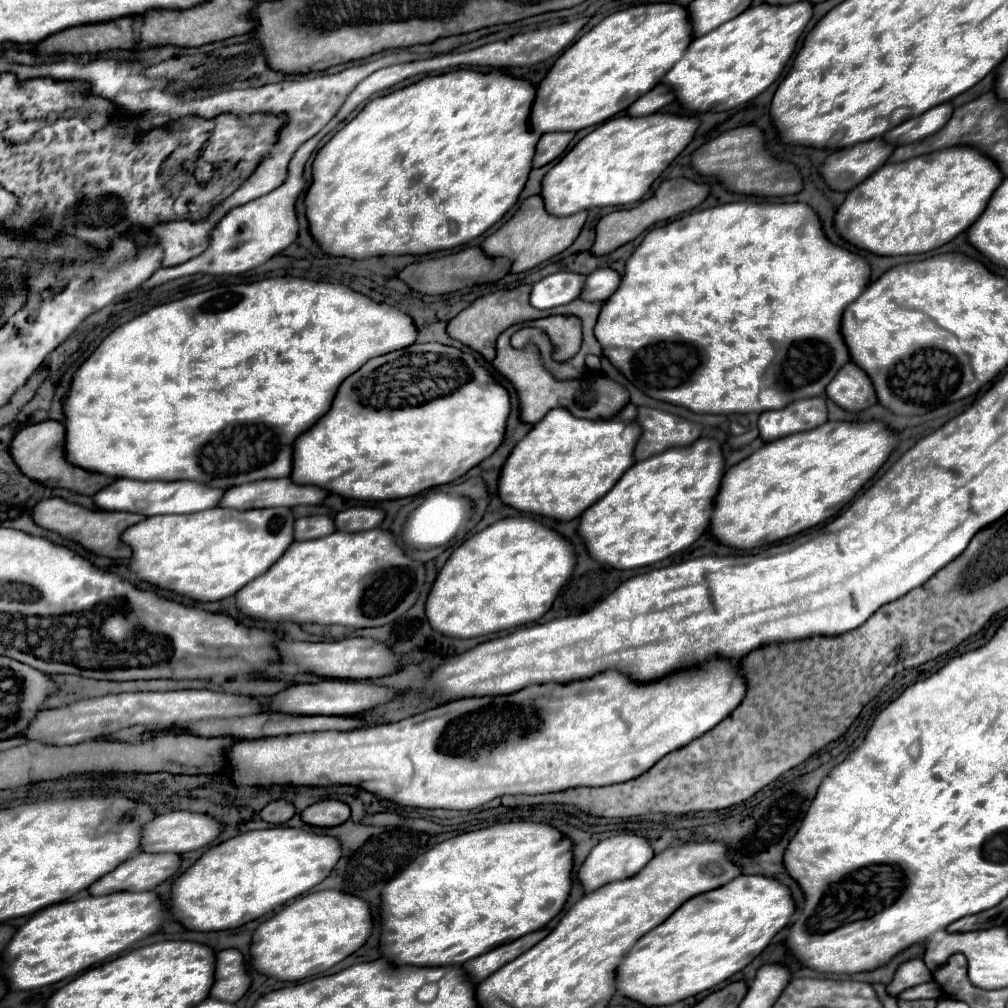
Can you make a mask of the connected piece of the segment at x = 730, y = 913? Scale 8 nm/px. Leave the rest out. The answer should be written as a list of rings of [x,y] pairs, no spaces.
[[[740,875],[718,889],[694,895],[630,947],[616,969],[616,991],[644,1007],[694,997],[742,971],[790,923],[792,913],[788,887],[762,875]]]

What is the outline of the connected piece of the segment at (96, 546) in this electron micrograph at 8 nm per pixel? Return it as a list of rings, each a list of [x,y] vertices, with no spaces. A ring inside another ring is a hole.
[[[44,499],[34,505],[32,519],[38,527],[54,531],[66,539],[72,539],[74,543],[80,543],[84,549],[92,551],[94,555],[110,557],[110,559],[124,559],[130,557],[130,547],[120,541],[122,531],[142,521],[142,515],[136,513],[116,513],[116,511],[90,511],[80,505],[66,503],[64,499]]]

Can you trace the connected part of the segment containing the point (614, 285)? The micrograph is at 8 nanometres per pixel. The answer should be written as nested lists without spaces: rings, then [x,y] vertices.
[[[596,269],[594,273],[590,273],[586,277],[586,283],[584,283],[584,291],[580,293],[580,299],[582,301],[600,301],[604,303],[620,285],[620,275],[614,271],[614,269]]]

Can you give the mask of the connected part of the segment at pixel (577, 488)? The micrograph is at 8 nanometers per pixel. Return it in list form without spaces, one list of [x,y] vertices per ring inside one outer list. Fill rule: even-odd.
[[[628,403],[616,419],[586,421],[576,419],[570,411],[550,411],[530,433],[518,441],[502,465],[498,479],[498,497],[504,505],[542,515],[554,521],[572,521],[580,517],[592,503],[604,497],[634,465],[632,447],[636,447],[636,435],[640,427],[632,423],[636,419],[636,405]]]

